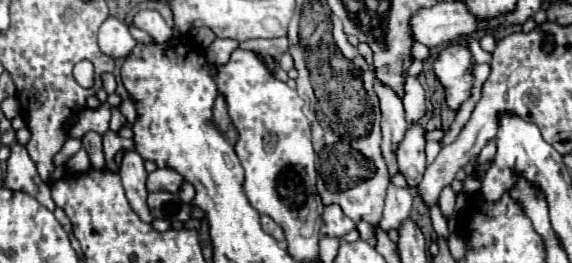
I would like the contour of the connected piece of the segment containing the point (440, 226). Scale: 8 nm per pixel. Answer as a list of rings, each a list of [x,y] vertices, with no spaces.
[[[435,203],[433,209],[431,209],[431,223],[433,223],[433,229],[435,229],[437,235],[441,235],[441,237],[445,237],[445,239],[449,237],[447,219],[445,219],[445,215],[443,215],[441,209],[439,209],[439,203]]]

